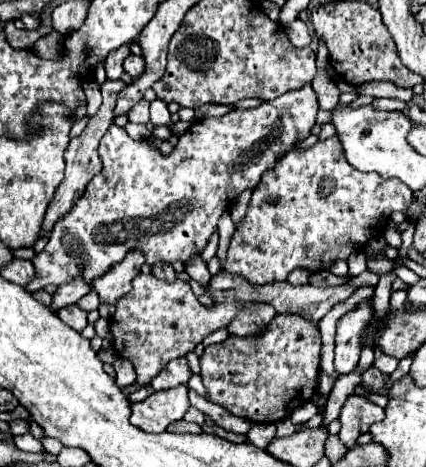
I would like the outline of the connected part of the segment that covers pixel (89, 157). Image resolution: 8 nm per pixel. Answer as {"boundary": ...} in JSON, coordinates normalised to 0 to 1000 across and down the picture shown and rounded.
{"boundary":[[[249,173],[239,182],[239,208],[244,208],[244,216],[235,225],[230,242],[207,259],[202,276],[183,293],[174,293],[164,302],[164,310],[155,319],[155,332],[150,332],[155,336],[155,379],[141,392],[141,400],[131,405],[131,418],[127,418],[122,435],[113,439],[108,469],[103,469],[103,482],[99,482],[99,499],[113,499],[122,490],[122,482],[127,482],[127,473],[136,473],[146,460],[155,460],[174,443],[174,435],[188,426],[188,418],[202,405],[202,396],[211,392],[211,383],[239,362],[239,340],[230,332],[230,306],[244,293],[244,285],[254,281],[254,272],[268,263],[268,229],[272,229],[277,199],[286,195],[286,186],[296,186],[291,173]]]}

